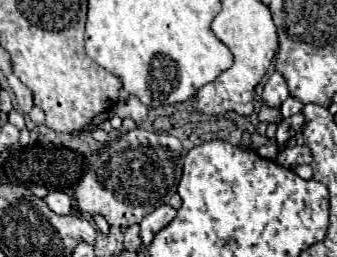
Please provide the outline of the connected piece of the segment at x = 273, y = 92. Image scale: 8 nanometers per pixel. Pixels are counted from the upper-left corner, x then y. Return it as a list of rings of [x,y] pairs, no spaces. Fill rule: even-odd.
[[[273,72],[263,88],[263,102],[269,106],[281,106],[281,102],[287,96],[289,96],[289,90],[287,90],[285,78],[281,76],[281,72]]]

